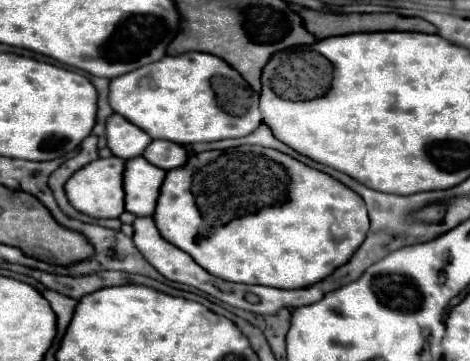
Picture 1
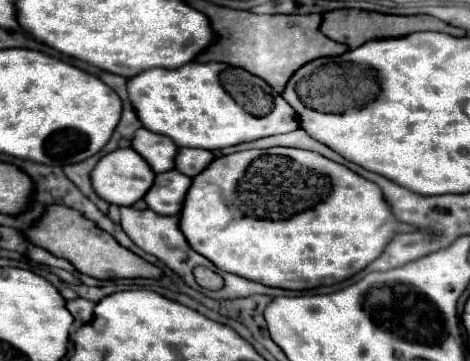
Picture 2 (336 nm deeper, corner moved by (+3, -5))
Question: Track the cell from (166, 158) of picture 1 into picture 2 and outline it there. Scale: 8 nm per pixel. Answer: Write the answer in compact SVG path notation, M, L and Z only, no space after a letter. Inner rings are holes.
M178 149L176 157L174 157L174 169L178 169L180 173L184 173L188 177L194 177L212 159L214 159L214 155L208 153L208 151L204 151L204 149Z

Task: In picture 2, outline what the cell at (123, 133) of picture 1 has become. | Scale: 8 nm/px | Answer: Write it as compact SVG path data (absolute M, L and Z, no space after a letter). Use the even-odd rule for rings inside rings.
M138 129L132 139L132 149L140 153L154 173L164 173L174 167L174 155L178 147L170 137L156 135L148 129Z

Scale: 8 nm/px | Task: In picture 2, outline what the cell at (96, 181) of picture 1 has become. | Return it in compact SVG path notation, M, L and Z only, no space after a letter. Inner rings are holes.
M130 147L116 149L116 151L104 155L90 173L90 181L92 181L96 195L100 199L104 199L106 203L118 205L118 207L128 207L128 205L134 205L136 201L140 201L146 195L146 191L152 187L154 177L156 175L148 167L148 163Z

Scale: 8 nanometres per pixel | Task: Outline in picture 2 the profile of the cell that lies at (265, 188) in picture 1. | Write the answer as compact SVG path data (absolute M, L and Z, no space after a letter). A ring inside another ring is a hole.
M272 147L272 149L262 149L262 151L252 149L252 151L238 151L238 153L232 153L232 155L216 157L212 161L212 165L208 165L208 169L204 169L196 177L192 177L192 185L186 193L186 199L184 199L184 205L182 205L182 211L180 211L180 231L184 233L184 237L192 245L192 249L196 249L200 255L210 259L220 271L234 273L234 275L250 279L250 281L260 281L268 287L304 291L304 289L314 289L314 287L322 287L322 285L336 285L336 283L352 277L354 273L362 271L370 261L374 261L382 253L382 249L394 237L394 233L412 231L412 227L404 225L404 223L398 223L392 217L378 185L362 179L360 175L352 173L348 167L338 165L338 163L334 163L334 161L314 153L314 151L292 149L292 147Z

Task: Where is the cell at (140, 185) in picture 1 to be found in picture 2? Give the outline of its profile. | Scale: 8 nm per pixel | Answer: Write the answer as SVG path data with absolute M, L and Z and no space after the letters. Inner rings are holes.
M176 169L158 173L156 179L154 179L154 185L146 193L144 201L154 213L178 215L190 183L192 183L192 179L184 177Z

